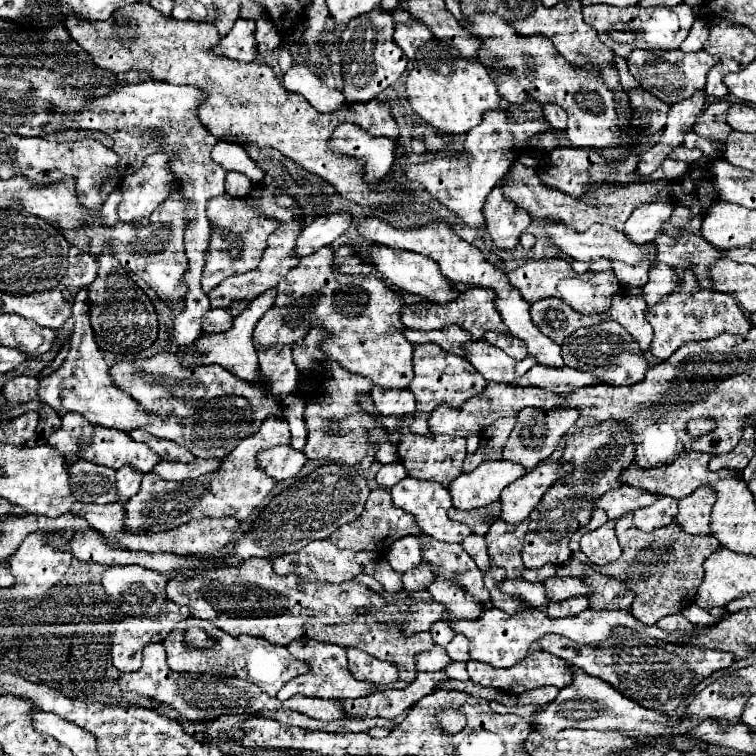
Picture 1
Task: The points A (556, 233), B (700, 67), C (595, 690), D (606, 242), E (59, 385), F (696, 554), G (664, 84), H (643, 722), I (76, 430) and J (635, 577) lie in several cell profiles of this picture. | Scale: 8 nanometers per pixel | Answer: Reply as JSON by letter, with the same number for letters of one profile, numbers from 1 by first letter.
{"A":1,"B":2,"C":3,"D":1,"E":4,"F":5,"G":2,"H":3,"I":6,"J":5}

